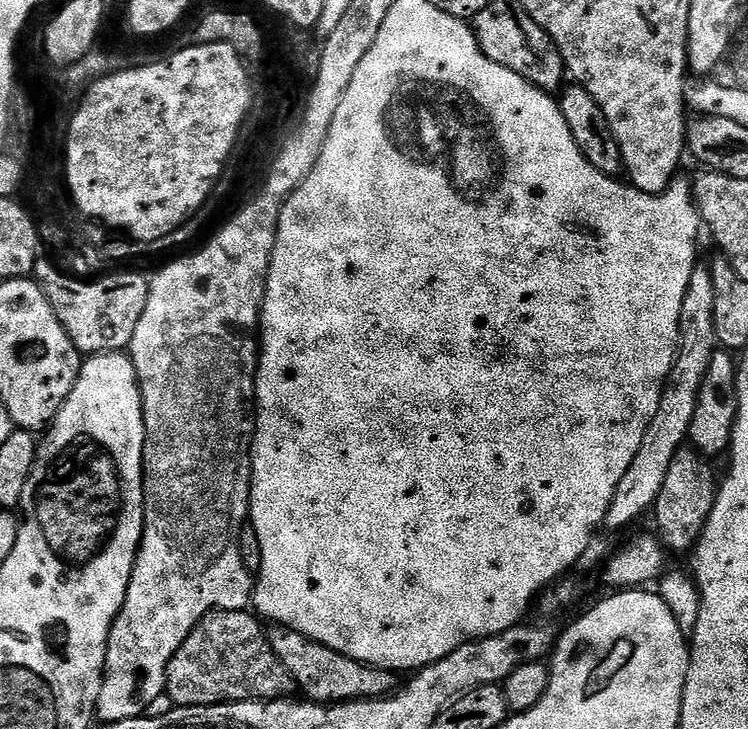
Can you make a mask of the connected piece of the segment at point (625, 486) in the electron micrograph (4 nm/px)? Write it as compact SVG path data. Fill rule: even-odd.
M697 266L690 274L686 298L682 298L682 310L678 314L676 361L664 383L658 414L654 414L650 430L646 430L646 438L642 438L642 446L638 446L634 462L630 462L630 470L626 470L622 482L618 482L618 490L614 490L614 502L610 502L610 510L604 519L607 527L628 528L639 516L647 512L649 515L655 509L662 482L666 482L666 473L670 471L670 462L674 462L680 449L685 447L690 422L694 419L694 406L698 402L698 390L702 386L706 369L710 367L710 358L717 350L712 273L707 267Z

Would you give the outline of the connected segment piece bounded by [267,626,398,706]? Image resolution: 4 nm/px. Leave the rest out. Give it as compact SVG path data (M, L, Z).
M272 626L267 634L274 654L292 675L295 687L301 688L311 703L331 706L348 704L351 700L377 700L391 696L398 687L397 677L388 669L372 668L354 658L346 658L346 654L338 654L338 650L330 650L322 642L314 642L294 630Z

